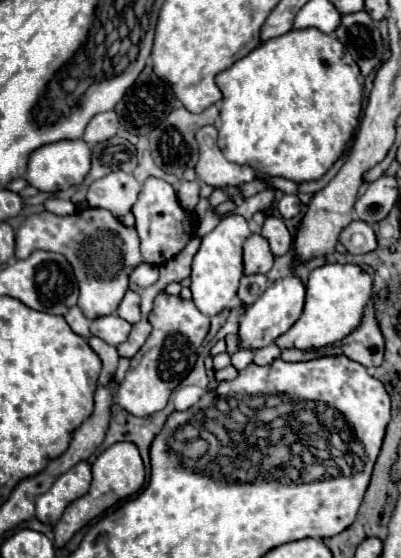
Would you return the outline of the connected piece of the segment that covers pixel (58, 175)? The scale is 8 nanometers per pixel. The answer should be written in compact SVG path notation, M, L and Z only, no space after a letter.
M83 139L49 143L49 145L43 145L31 153L25 179L29 185L33 185L35 189L45 191L45 193L69 189L73 185L79 185L85 179L85 175L89 173L89 159L91 159L91 149Z

